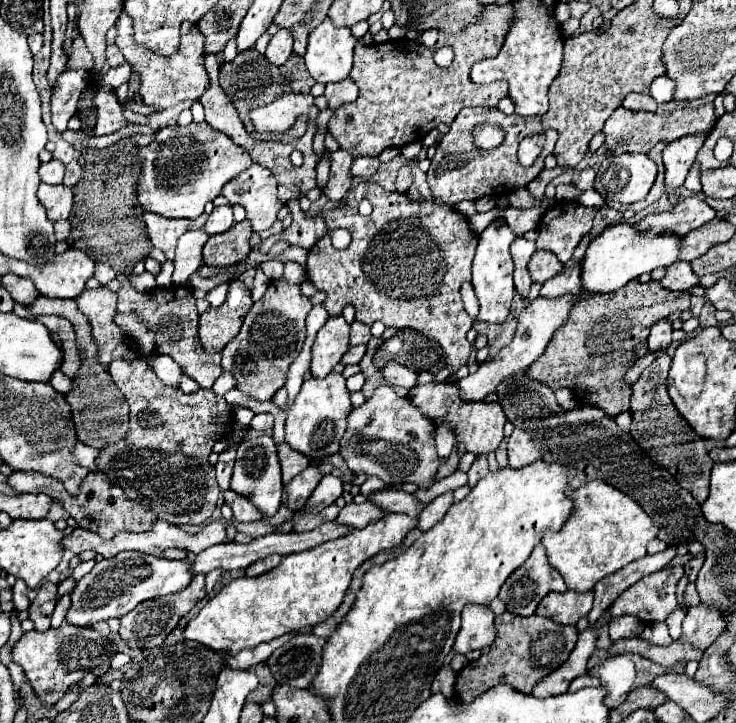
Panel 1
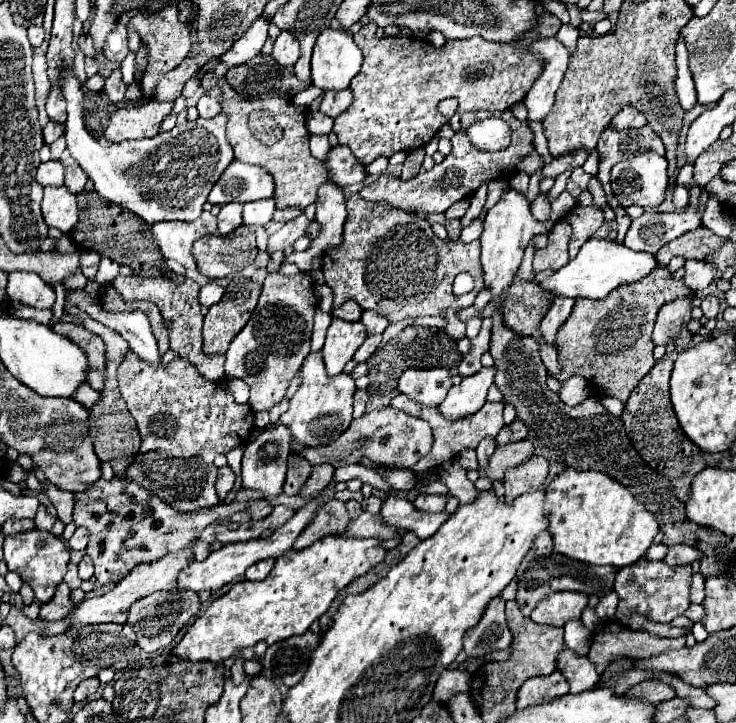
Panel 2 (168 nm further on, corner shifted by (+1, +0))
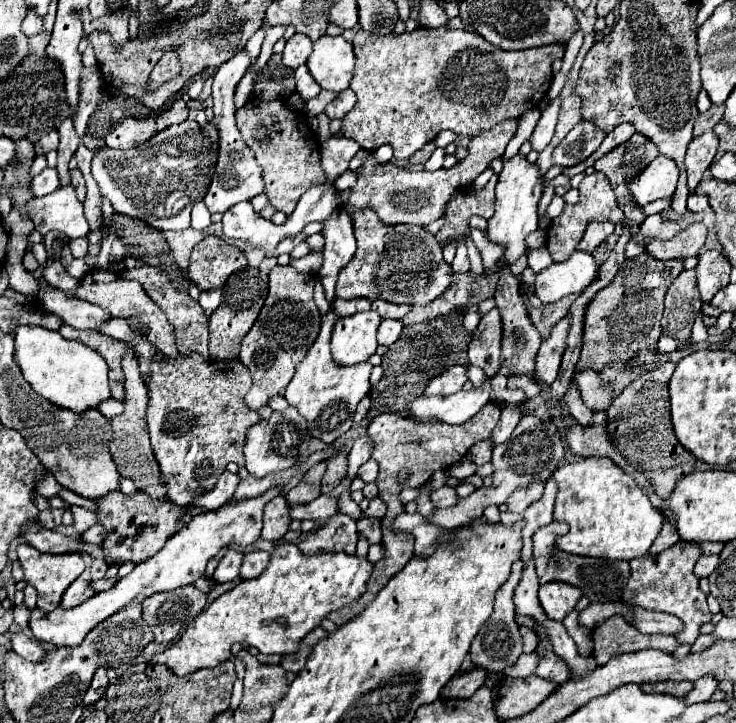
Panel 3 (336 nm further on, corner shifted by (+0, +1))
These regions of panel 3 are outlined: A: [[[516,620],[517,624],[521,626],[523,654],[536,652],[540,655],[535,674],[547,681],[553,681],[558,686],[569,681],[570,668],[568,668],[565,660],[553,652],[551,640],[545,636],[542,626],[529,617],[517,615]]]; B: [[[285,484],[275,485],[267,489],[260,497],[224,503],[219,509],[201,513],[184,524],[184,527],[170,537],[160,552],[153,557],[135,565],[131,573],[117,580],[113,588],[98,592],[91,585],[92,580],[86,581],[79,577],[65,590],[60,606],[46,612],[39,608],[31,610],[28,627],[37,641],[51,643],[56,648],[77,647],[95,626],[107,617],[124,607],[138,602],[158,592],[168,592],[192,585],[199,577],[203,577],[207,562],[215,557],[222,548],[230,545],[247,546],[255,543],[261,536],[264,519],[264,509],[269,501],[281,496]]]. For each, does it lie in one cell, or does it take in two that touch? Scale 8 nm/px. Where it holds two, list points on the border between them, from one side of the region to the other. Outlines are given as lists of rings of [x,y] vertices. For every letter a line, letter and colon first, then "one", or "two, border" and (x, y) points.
A: two, border (521, 627), (526, 625), (536, 633), (538, 637), (536, 651)
B: two, border (97, 591), (78, 605), (66, 608), (60, 606)

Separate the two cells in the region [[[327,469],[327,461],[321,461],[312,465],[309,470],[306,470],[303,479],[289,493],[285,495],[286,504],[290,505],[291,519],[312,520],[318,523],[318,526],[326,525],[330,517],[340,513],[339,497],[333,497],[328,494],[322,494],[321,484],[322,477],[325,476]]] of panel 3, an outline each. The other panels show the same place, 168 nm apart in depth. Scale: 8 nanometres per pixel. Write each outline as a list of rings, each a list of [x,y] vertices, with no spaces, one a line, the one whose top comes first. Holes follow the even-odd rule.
[[[321,461],[306,470],[301,482],[285,495],[286,504],[306,505],[310,501],[317,500],[322,494],[322,477],[325,476],[326,469],[327,461]]]
[[[321,494],[317,500],[310,501],[306,505],[291,505],[291,519],[316,521],[319,527],[326,525],[330,517],[340,513],[339,500],[339,497]]]

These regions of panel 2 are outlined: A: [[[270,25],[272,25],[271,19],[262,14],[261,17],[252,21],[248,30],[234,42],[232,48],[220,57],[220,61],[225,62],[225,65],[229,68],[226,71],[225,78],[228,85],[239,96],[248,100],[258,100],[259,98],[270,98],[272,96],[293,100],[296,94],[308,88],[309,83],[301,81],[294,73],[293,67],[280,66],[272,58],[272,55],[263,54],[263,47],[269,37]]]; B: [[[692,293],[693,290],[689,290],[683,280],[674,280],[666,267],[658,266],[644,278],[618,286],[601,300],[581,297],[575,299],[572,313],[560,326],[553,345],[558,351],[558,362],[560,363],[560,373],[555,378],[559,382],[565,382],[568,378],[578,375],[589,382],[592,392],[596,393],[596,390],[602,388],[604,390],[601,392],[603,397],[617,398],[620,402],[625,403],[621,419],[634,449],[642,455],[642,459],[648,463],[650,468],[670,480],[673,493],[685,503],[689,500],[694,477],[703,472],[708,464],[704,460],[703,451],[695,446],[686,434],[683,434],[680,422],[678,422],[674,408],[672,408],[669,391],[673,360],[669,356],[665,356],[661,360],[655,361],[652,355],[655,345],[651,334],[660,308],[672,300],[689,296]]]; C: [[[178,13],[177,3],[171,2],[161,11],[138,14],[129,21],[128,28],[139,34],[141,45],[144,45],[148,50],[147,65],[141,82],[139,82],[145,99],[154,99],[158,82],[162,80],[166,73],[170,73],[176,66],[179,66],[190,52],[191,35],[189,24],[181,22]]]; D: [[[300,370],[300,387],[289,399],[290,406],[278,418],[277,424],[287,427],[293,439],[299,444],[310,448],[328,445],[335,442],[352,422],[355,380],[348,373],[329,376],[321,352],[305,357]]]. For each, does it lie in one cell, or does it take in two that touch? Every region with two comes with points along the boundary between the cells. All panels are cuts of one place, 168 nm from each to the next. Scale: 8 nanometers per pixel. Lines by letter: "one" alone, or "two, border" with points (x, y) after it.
A: two, border (261, 53), (257, 53), (244, 63), (234, 65), (229, 69)
B: two, border (655, 361), (653, 366), (629, 393), (625, 403)
C: one
D: one

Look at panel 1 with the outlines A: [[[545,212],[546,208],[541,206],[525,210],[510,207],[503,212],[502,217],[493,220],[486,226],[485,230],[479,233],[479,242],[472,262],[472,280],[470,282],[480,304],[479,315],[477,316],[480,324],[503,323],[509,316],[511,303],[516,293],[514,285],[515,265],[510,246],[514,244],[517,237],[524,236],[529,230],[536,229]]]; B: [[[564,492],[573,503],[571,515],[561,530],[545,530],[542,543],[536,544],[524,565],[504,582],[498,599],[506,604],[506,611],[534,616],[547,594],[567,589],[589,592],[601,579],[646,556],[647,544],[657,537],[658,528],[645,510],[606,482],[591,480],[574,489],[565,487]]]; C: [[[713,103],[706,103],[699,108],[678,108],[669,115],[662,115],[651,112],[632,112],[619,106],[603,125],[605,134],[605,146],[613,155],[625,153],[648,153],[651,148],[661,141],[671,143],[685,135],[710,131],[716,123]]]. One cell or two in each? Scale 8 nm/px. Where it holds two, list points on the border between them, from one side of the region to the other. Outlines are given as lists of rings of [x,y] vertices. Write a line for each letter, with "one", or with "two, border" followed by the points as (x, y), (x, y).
A: two, border (501, 217), (509, 226), (517, 236)
B: two, border (542, 542), (548, 561), (559, 572), (568, 588)
C: one

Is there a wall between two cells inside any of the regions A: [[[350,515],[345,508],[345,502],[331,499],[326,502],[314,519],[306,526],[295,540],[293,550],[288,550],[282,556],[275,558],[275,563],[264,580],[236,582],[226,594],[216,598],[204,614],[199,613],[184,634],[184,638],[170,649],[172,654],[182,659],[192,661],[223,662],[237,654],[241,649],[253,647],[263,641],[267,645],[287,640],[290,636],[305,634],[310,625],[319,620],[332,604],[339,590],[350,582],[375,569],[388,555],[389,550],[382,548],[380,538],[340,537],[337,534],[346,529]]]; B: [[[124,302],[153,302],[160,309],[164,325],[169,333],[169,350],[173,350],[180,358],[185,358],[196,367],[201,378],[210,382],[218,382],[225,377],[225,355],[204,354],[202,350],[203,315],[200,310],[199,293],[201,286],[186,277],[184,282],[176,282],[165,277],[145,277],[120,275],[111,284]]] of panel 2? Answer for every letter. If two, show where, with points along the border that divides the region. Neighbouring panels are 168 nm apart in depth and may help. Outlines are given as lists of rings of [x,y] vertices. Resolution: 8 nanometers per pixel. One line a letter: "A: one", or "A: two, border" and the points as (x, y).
A: two, border (336, 535), (323, 535), (310, 545), (293, 550)
B: one

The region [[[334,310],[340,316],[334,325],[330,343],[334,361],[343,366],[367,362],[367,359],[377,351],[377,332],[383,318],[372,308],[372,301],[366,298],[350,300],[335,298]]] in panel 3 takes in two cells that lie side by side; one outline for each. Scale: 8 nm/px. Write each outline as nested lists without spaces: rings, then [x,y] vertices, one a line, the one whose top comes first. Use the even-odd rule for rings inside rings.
[[[335,298],[334,310],[340,317],[349,317],[355,313],[369,311],[372,308],[372,301],[366,298],[342,300]]]
[[[373,308],[340,317],[334,325],[330,349],[334,361],[343,366],[367,362],[377,351],[377,332],[383,318]]]

